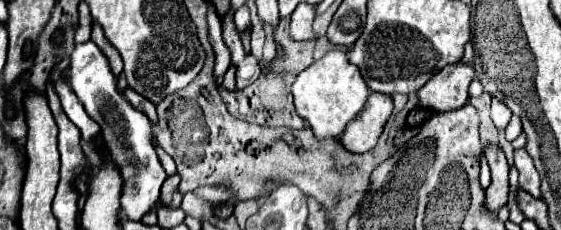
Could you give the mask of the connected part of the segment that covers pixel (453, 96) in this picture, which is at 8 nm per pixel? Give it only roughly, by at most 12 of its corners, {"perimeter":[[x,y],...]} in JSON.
{"perimeter":[[448,64],[418,92],[424,108],[448,112],[468,102],[472,64]]}

